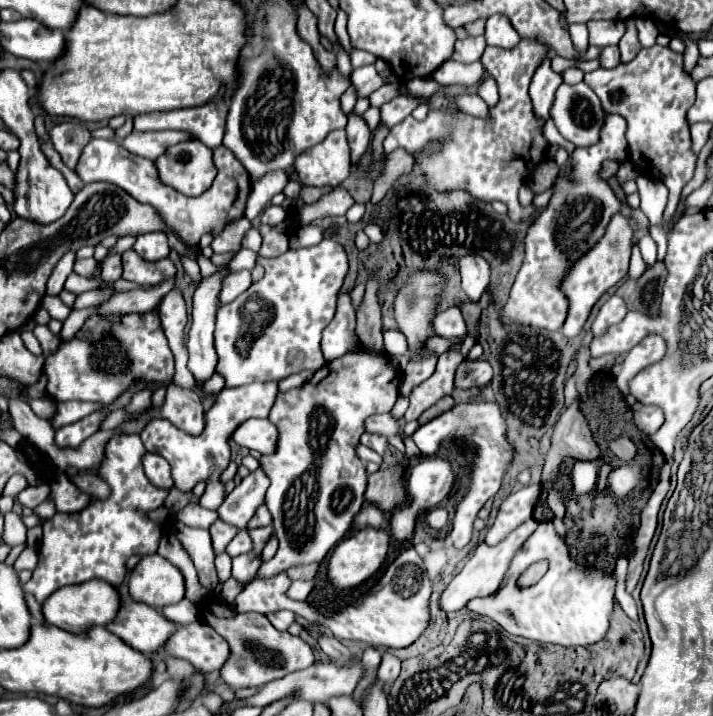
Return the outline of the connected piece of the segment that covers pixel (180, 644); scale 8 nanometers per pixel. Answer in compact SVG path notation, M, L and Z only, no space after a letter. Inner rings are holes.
M204 622L180 626L164 644L166 654L188 660L194 668L204 672L218 672L228 658L228 644L208 628Z

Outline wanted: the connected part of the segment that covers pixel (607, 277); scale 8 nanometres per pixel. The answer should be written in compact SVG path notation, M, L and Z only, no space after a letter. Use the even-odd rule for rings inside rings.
M616 214L612 218L612 224L608 226L608 232L604 234L604 240L600 240L600 244L596 244L596 248L592 248L588 256L582 256L582 260L576 262L576 268L568 272L568 280L564 282L564 292L570 298L570 312L568 312L568 320L562 326L564 336L576 338L582 332L590 316L590 310L600 300L600 296L608 292L612 286L616 286L626 276L630 252L634 246L632 236L634 236L634 230L630 226L630 220L622 214Z

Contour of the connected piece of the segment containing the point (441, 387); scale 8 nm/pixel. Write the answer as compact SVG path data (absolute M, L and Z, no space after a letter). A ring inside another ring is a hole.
M448 350L438 358L436 372L410 394L410 406L404 414L404 422L416 420L426 408L436 404L444 394L452 394L454 390L454 374L462 362L462 354L456 350Z

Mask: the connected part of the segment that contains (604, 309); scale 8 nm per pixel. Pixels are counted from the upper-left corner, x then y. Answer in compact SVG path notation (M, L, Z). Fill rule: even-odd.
M612 296L612 298L601 307L599 318L595 320L592 325L594 337L602 336L602 334L608 330L608 326L620 322L620 320L626 316L626 312L628 312L628 310L626 310L624 300L618 298L618 296Z

